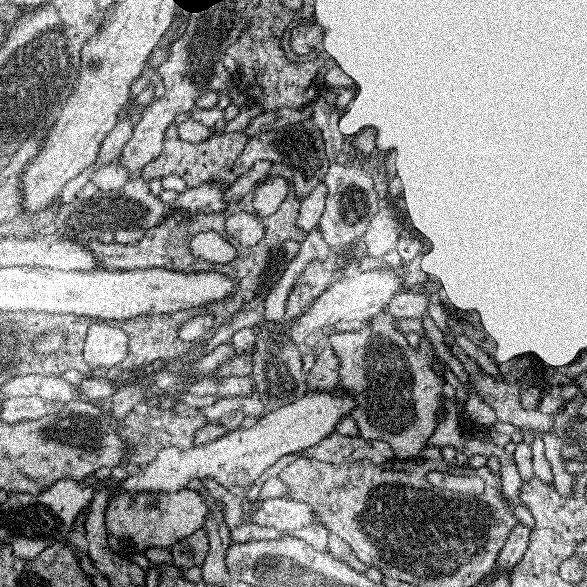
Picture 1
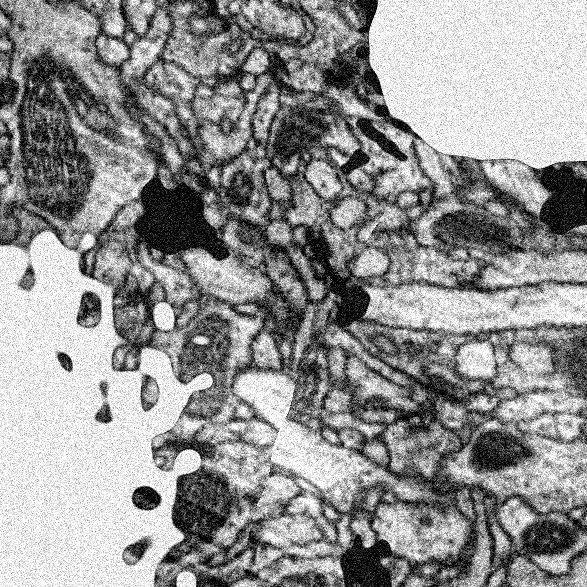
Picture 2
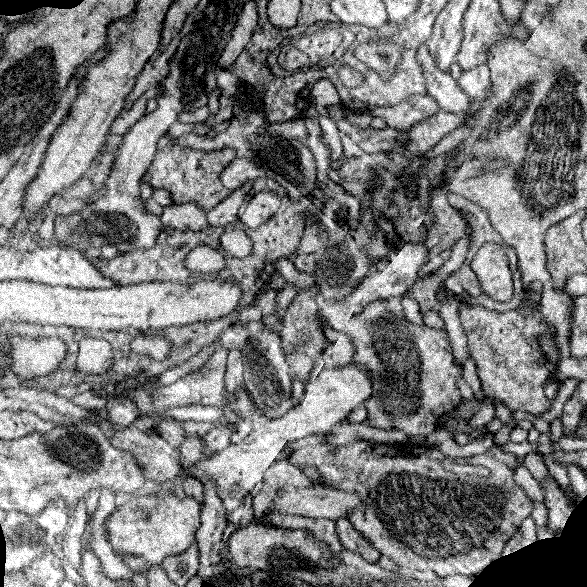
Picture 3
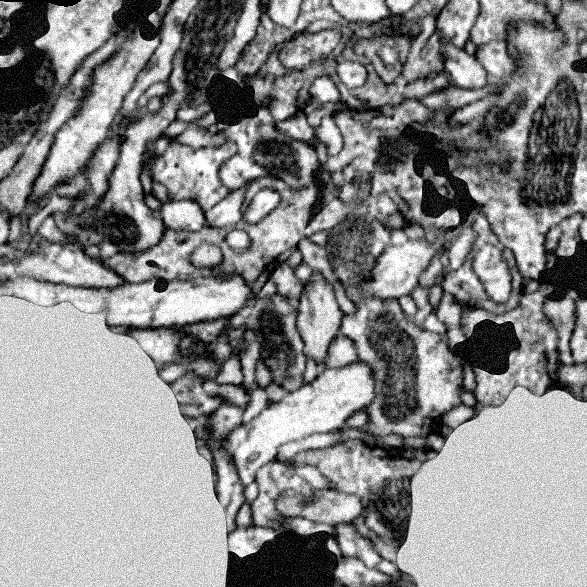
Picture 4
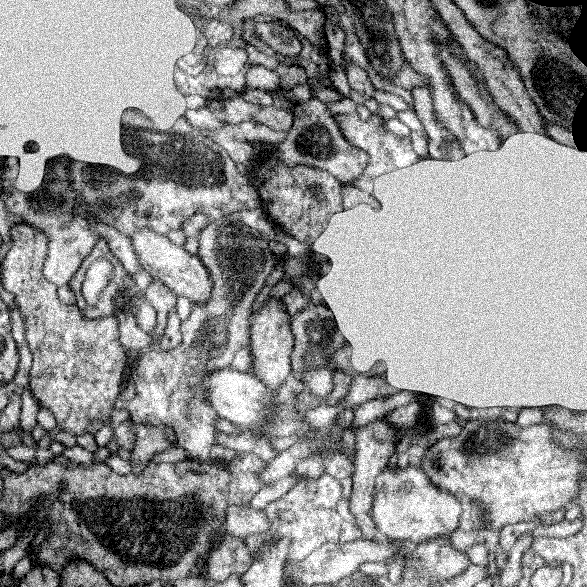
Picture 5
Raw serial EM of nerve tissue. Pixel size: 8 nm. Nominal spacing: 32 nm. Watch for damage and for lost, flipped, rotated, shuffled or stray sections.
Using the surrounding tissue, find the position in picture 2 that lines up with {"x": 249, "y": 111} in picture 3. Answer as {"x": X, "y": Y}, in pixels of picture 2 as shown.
{"x": 335, "y": 81}

